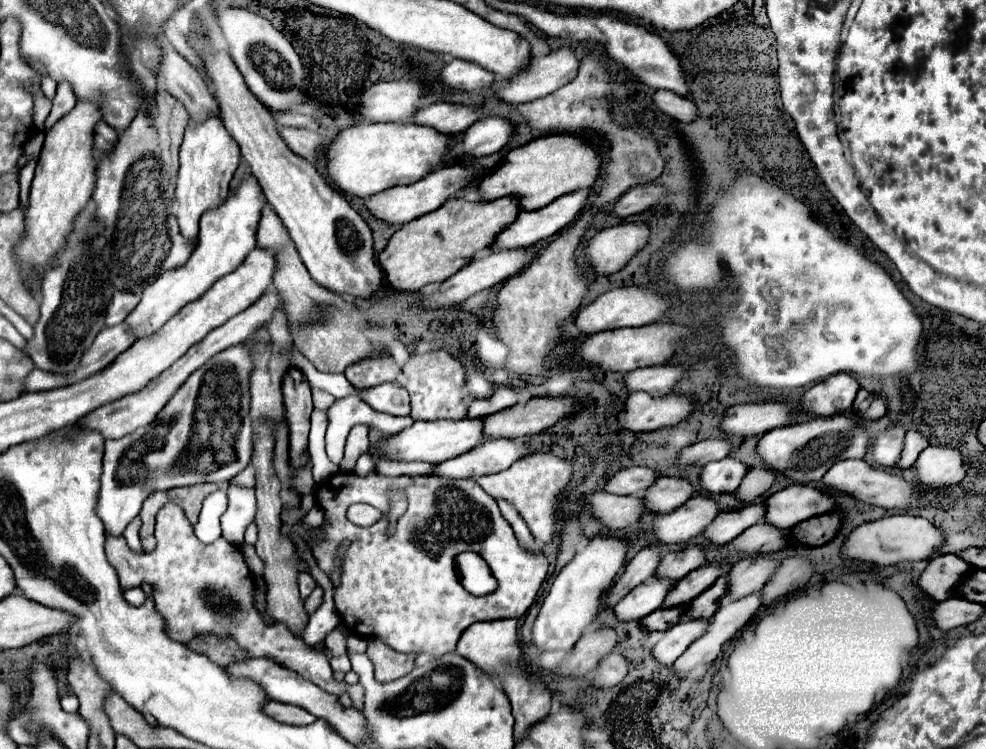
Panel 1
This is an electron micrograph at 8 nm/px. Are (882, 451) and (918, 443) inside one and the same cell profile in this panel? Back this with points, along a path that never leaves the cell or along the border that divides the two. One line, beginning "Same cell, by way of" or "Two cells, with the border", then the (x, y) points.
Two cells, with the border (897, 466), (898, 460), (902, 455), (905, 435), (907, 433)

